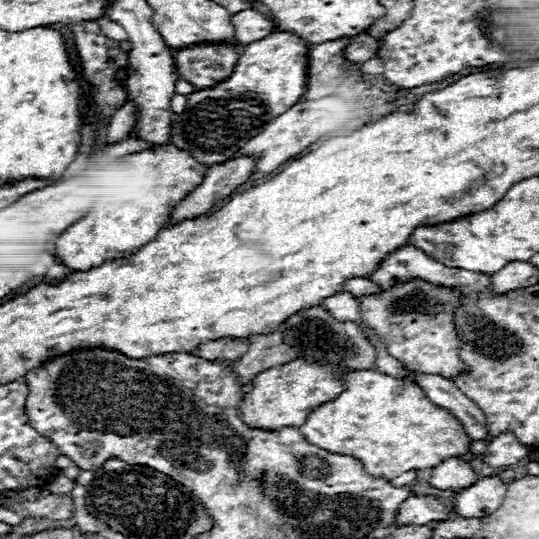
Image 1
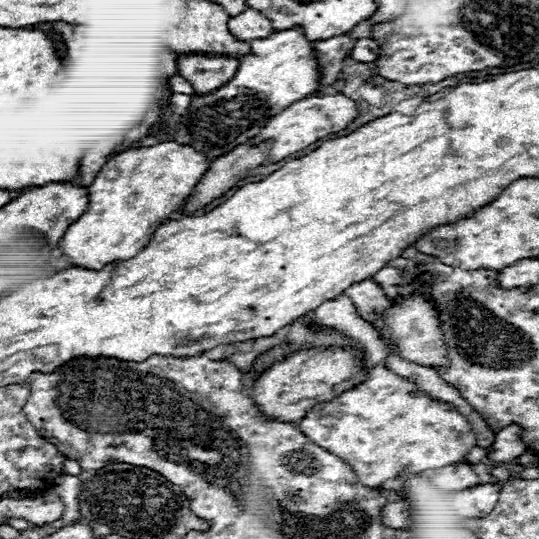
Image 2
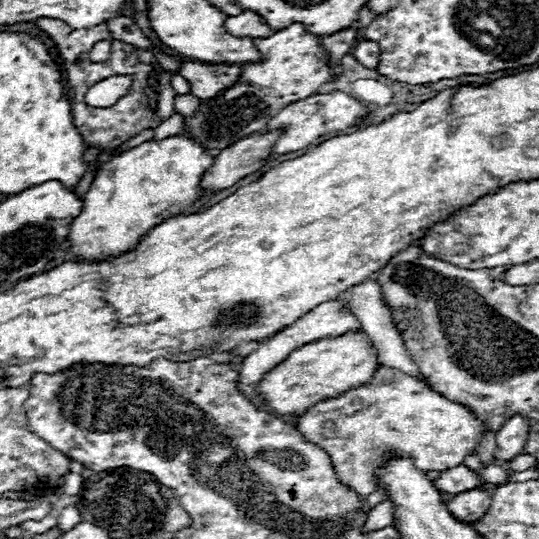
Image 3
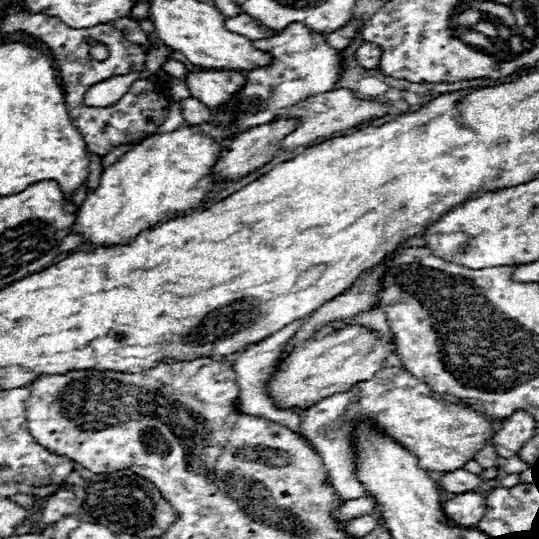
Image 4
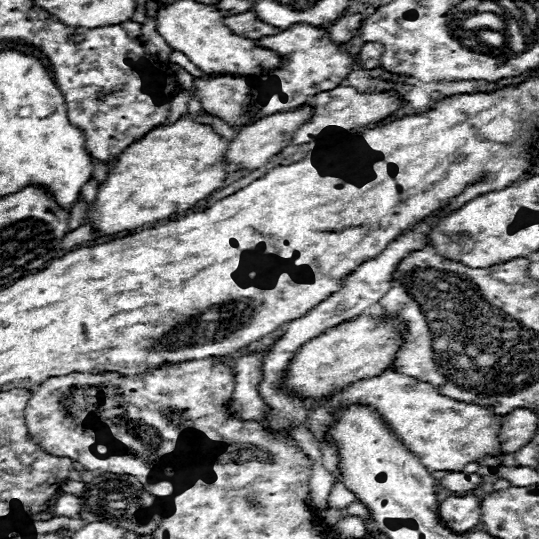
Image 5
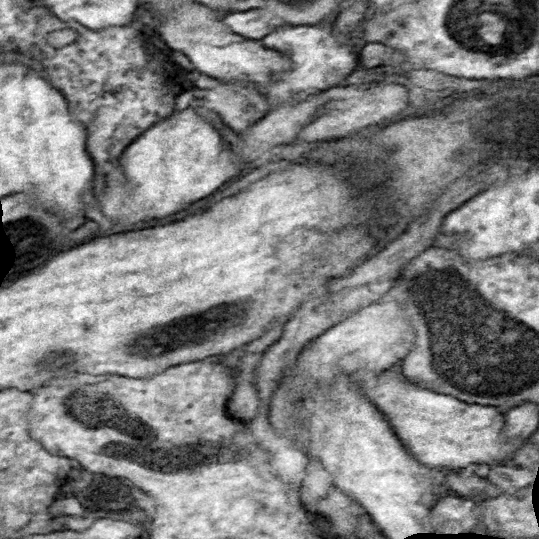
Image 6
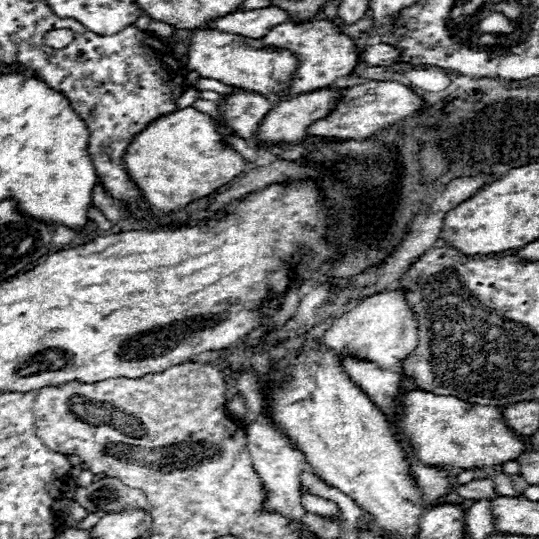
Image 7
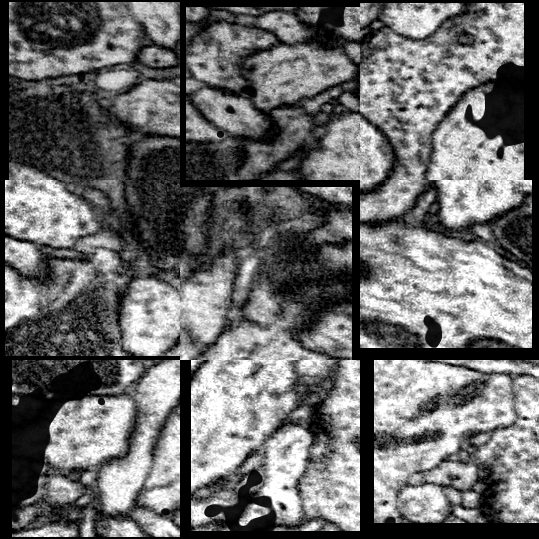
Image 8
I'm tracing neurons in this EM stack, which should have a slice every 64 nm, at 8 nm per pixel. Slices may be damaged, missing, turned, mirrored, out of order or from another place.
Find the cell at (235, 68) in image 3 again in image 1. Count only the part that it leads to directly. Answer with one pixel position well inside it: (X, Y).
(205, 66)

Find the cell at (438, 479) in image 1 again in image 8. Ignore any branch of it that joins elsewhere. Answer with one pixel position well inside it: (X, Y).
(58, 491)

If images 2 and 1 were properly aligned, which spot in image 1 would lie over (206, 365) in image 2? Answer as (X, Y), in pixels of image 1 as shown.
(206, 365)

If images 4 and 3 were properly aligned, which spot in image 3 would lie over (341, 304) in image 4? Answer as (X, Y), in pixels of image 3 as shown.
(341, 304)

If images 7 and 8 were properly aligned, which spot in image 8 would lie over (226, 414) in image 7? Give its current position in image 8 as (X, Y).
(323, 405)

